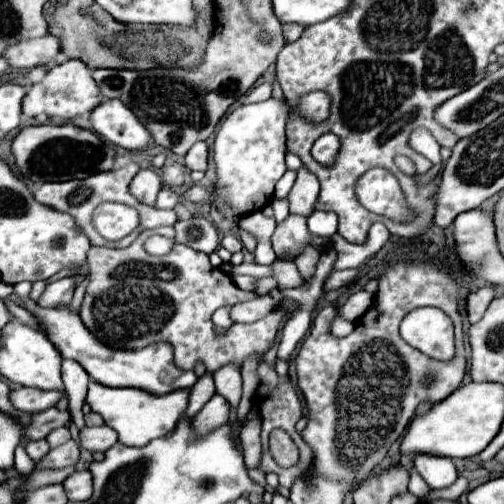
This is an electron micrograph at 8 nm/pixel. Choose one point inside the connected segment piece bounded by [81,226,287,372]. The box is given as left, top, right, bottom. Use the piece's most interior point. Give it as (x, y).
(141, 299)

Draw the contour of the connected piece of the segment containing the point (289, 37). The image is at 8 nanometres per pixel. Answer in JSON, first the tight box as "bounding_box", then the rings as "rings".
{"bounding_box":[283,24,305,42],"rings":[[[283,24],[283,38],[285,38],[285,42],[295,42],[301,36],[303,30],[305,28],[301,28],[299,24]]]}

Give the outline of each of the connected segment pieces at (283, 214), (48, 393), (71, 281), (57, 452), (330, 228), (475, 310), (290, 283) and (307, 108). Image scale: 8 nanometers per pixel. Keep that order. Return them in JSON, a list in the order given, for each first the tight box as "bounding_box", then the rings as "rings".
[{"bounding_box":[271,199,289,223],"rings":[[[285,199],[272,200],[271,204],[274,211],[274,218],[277,223],[282,222],[289,215],[289,201]]]},{"bounding_box":[11,388,65,412],"rings":[[[15,388],[11,392],[13,404],[23,412],[43,412],[51,406],[57,406],[57,402],[65,396],[61,390],[39,390],[39,388]]]},{"bounding_box":[39,278,75,306],"rings":[[[63,278],[57,282],[51,282],[43,296],[39,298],[41,306],[61,306],[61,304],[71,304],[75,290],[75,278]]]},{"bounding_box":[39,440,79,468],"rings":[[[69,440],[63,446],[53,448],[39,466],[41,468],[65,468],[65,466],[77,464],[77,460],[79,460],[79,444],[75,440]]]},{"bounding_box":[307,212,337,238],"rings":[[[313,212],[307,220],[309,220],[309,232],[313,236],[331,238],[337,232],[337,216],[333,216],[333,212]]]},{"bounding_box":[467,286,495,324],"rings":[[[483,286],[477,292],[469,294],[467,300],[467,310],[469,310],[469,322],[475,324],[483,318],[487,306],[491,304],[491,300],[495,298],[495,286]]]},{"bounding_box":[271,262,303,290],"rings":[[[275,262],[271,268],[273,268],[271,278],[277,280],[279,290],[303,286],[303,278],[301,278],[301,274],[293,262]]]},{"bounding_box":[303,92,329,122],"rings":[[[311,92],[305,96],[303,114],[309,116],[313,122],[325,120],[329,116],[329,96],[325,92]]]}]

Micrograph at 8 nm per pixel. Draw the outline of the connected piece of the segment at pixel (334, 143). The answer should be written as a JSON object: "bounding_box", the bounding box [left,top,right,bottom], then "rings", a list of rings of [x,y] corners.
{"bounding_box":[311,133,340,166],"rings":[[[327,133],[313,142],[311,155],[319,164],[325,164],[327,166],[327,164],[333,164],[340,146],[340,138],[337,138],[335,134]]]}

